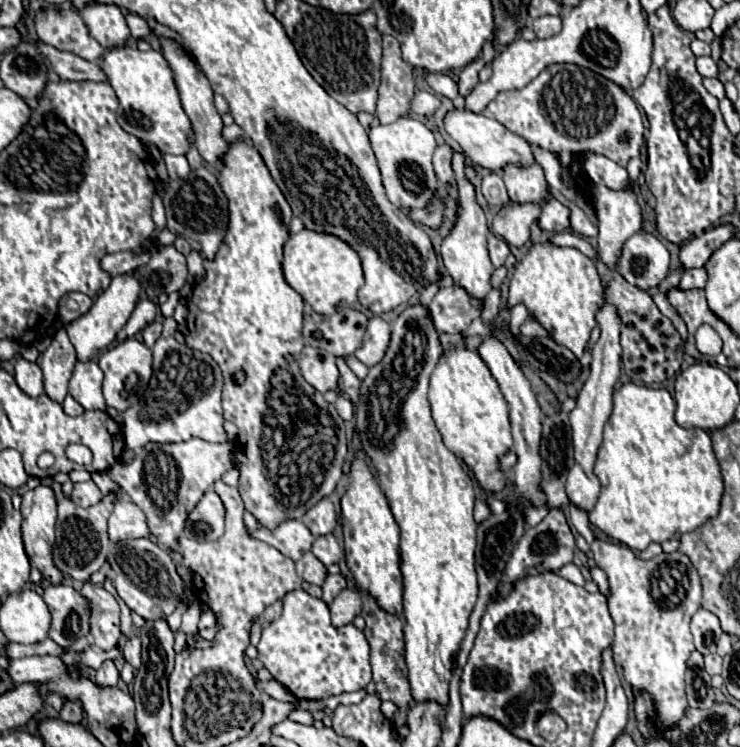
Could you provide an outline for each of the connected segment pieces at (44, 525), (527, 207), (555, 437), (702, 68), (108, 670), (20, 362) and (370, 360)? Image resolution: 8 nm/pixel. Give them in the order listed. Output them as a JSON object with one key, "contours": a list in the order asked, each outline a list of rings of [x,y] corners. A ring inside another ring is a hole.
{"contours":[[[[36,486],[34,490],[26,490],[22,494],[22,538],[24,538],[24,548],[30,560],[42,570],[46,580],[52,584],[62,582],[62,572],[56,570],[52,562],[52,544],[54,544],[54,524],[56,524],[56,496],[54,490],[48,486]]],[[[538,202],[532,204],[510,204],[502,208],[492,222],[492,230],[496,236],[502,236],[510,246],[524,246],[530,238],[530,224],[540,218],[542,206]]],[[[560,410],[544,416],[540,458],[542,458],[540,490],[546,494],[546,504],[566,506],[570,500],[566,496],[564,486],[568,470],[574,466],[572,434],[566,412]]],[[[700,56],[696,58],[696,68],[702,76],[716,76],[718,74],[718,66],[710,56]]],[[[106,660],[106,662],[102,664],[102,668],[96,672],[96,684],[98,684],[100,688],[116,686],[118,680],[120,680],[120,674],[118,674],[118,670],[116,670],[116,666],[114,666],[112,660]]],[[[18,358],[14,378],[16,378],[18,386],[28,396],[40,396],[44,392],[44,388],[42,388],[42,370],[38,368],[36,362],[28,362],[24,358]]],[[[372,316],[368,320],[364,342],[354,354],[362,364],[372,368],[374,364],[378,364],[382,360],[382,356],[388,348],[388,342],[390,342],[390,324],[384,322],[380,316]]]]}

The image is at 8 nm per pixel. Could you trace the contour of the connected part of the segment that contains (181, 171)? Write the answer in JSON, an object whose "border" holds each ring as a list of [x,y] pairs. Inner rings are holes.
{"border":[[[166,154],[166,156],[164,156],[164,162],[166,162],[166,168],[168,168],[170,178],[186,178],[186,174],[190,172],[190,166],[188,166],[186,156]]]}

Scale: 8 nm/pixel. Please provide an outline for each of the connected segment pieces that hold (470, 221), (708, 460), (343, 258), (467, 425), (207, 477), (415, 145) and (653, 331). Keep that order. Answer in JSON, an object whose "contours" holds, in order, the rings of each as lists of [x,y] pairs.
{"contours":[[[[454,152],[452,168],[454,168],[456,186],[458,186],[458,192],[460,192],[460,212],[458,212],[458,220],[456,220],[454,230],[442,242],[444,268],[452,276],[454,284],[464,288],[480,304],[480,310],[482,310],[484,308],[484,300],[486,300],[488,292],[492,290],[490,278],[492,278],[492,272],[494,272],[494,266],[492,266],[490,256],[488,256],[488,244],[486,244],[486,240],[488,240],[488,224],[486,224],[482,208],[476,204],[474,186],[464,176],[464,168],[466,166],[464,166],[464,156],[462,154]]],[[[628,382],[614,392],[614,410],[604,426],[604,442],[594,464],[594,474],[602,490],[588,518],[604,534],[632,550],[644,550],[650,542],[678,540],[682,534],[694,532],[706,524],[720,510],[724,484],[712,440],[702,428],[680,428],[676,424],[675,410],[675,400],[664,388],[654,390]]],[[[302,230],[292,234],[284,246],[284,278],[300,292],[304,302],[308,302],[318,314],[332,314],[332,308],[354,306],[358,302],[358,290],[364,284],[362,260],[358,252],[334,234]]],[[[464,346],[444,350],[430,378],[430,404],[444,444],[468,464],[482,488],[502,492],[508,478],[498,470],[498,458],[512,446],[508,406],[478,352]]],[[[190,438],[178,444],[148,442],[144,448],[134,452],[130,464],[114,466],[106,474],[118,482],[130,500],[146,514],[148,528],[158,538],[158,542],[174,550],[188,512],[198,504],[202,494],[230,468],[234,468],[232,444],[212,444],[200,438]]],[[[400,116],[392,124],[380,124],[376,118],[370,124],[370,144],[378,160],[386,196],[398,208],[424,208],[436,190],[436,174],[432,168],[432,152],[436,148],[434,134],[416,118]]],[[[600,256],[594,258],[594,264],[598,268],[602,286],[606,290],[606,302],[616,306],[616,314],[620,318],[620,344],[622,344],[622,364],[626,374],[634,382],[642,384],[660,384],[668,378],[674,378],[680,372],[682,366],[682,354],[684,354],[684,342],[680,340],[678,332],[670,324],[666,316],[660,314],[650,294],[638,290],[636,286],[630,286],[616,270],[608,268]]]]}

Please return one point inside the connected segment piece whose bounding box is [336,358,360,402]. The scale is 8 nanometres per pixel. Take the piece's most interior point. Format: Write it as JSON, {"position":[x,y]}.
{"position":[350,384]}

